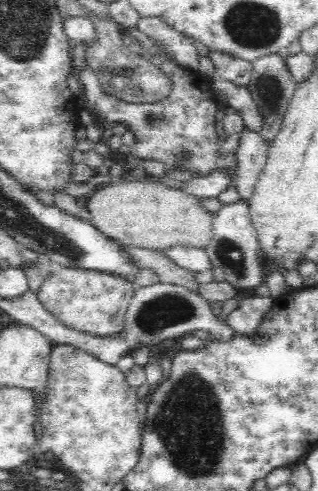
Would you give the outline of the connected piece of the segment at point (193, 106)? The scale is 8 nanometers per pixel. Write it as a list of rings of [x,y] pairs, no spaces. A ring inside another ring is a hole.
[[[168,61],[158,62],[163,75],[170,77],[172,90],[168,92],[166,98],[157,100],[156,103],[132,104],[124,102],[116,97],[106,94],[99,85],[97,74],[88,67],[78,72],[77,77],[82,82],[84,89],[84,108],[100,114],[104,120],[114,124],[121,124],[128,131],[134,134],[134,142],[129,148],[129,154],[144,160],[156,160],[162,162],[166,170],[174,168],[184,168],[192,170],[198,176],[208,176],[216,168],[220,168],[220,142],[223,139],[219,127],[217,126],[217,106],[218,101],[215,96],[208,98],[208,88],[202,92],[194,76],[186,72],[186,68],[172,65]],[[185,150],[187,152],[187,162],[183,166],[176,161],[176,152]]]

